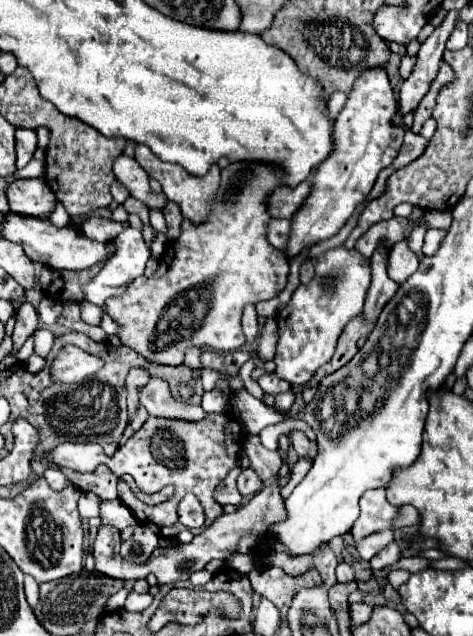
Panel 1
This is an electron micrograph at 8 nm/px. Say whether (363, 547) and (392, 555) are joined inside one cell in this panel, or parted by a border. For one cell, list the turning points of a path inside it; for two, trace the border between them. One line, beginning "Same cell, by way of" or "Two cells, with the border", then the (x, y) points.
Two cells, with the border (368, 561), (372, 559), (372, 557), (375, 557), (383, 548), (388, 547), (388, 545), (391, 545), (394, 542)

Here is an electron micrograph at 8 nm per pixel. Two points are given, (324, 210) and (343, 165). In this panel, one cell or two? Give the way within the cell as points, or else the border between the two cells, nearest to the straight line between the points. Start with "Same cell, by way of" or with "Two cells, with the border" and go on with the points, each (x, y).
Same cell, by way of (337, 189)

